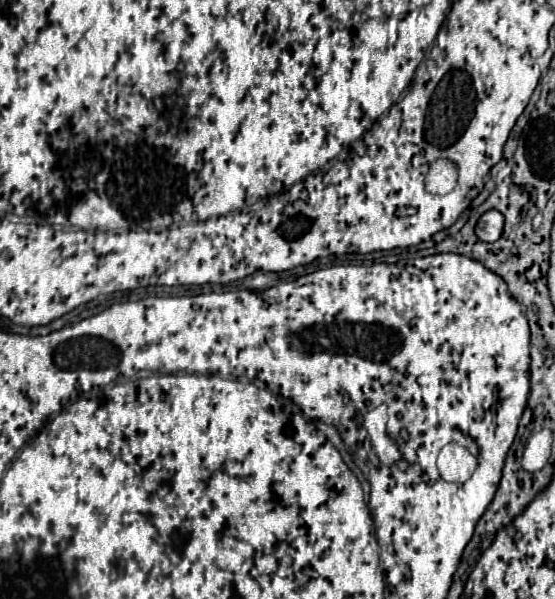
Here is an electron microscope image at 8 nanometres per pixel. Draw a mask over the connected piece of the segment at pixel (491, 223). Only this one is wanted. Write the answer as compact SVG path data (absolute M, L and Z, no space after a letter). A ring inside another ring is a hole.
M487 211L481 215L475 233L485 243L495 243L503 233L503 215L499 211Z

